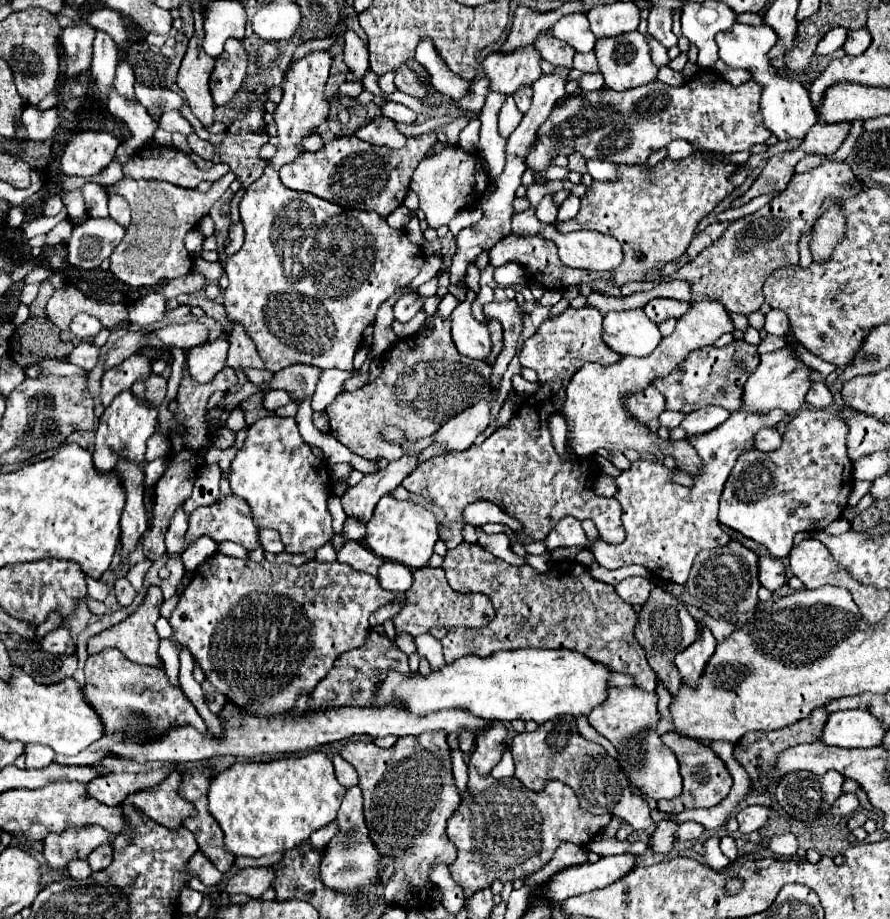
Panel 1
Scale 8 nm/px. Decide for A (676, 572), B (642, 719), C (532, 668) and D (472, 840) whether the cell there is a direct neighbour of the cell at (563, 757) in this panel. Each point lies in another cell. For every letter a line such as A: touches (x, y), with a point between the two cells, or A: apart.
A: apart
B: touches (622, 766)
C: touches (558, 715)
D: touches (565, 784)

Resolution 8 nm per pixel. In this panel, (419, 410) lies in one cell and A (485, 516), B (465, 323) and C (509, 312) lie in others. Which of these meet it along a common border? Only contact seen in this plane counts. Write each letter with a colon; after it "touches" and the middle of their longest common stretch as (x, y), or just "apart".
A: apart
B: touches (457, 348)
C: touches (491, 377)

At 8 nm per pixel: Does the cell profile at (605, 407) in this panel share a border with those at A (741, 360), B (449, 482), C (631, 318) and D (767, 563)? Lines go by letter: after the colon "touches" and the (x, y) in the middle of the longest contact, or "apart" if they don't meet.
A: touches (681, 361)
B: touches (579, 369)
C: touches (643, 356)
D: apart

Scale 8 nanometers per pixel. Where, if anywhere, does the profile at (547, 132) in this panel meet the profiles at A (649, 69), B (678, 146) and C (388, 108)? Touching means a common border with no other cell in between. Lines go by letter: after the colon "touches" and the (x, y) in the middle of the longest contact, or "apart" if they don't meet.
A: touches (630, 88)
B: touches (682, 140)
C: apart

